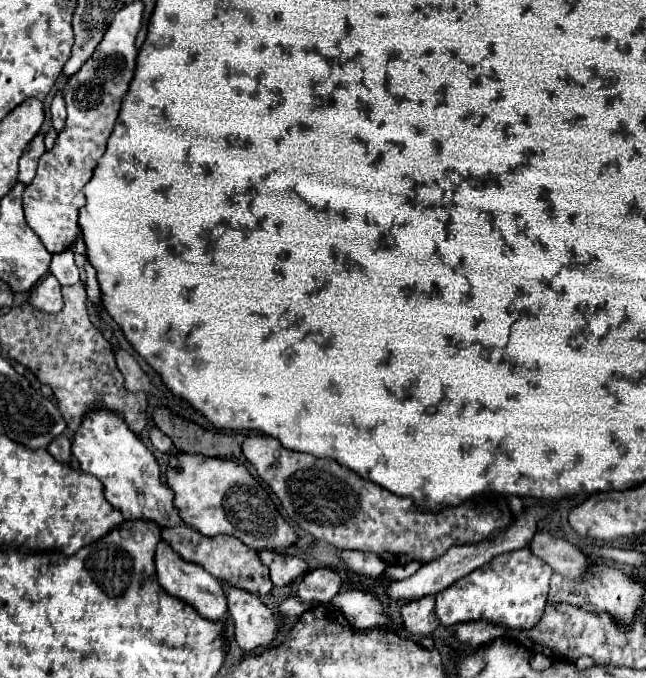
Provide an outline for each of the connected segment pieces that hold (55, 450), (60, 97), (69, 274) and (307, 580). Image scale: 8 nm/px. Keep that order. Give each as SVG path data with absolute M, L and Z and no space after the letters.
M62 434L60 438L56 438L56 442L52 446L48 446L48 452L62 464L70 464L72 462L72 454L70 454L70 440Z
M56 92L50 112L52 112L52 126L56 130L60 130L64 126L64 120L66 120L66 102L64 102L64 94L62 92Z
M64 250L60 254L54 254L52 262L50 262L50 272L56 276L56 280L60 284L76 284L80 280L80 276L78 276L78 268L74 264L74 252Z
M318 568L304 574L304 578L296 588L296 596L300 598L300 602L306 602L306 604L312 604L312 602L326 604L338 594L338 588L340 588L338 572L330 568Z

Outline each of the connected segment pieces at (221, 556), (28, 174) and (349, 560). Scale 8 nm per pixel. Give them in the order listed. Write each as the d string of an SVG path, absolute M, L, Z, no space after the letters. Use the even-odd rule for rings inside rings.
M174 526L174 528L162 528L162 540L176 550L184 560L200 564L206 572L210 572L218 580L226 580L232 586L250 590L252 594L268 594L274 584L270 580L270 570L264 566L256 554L256 550L248 548L244 542L236 540L234 536L204 536L192 526Z
M36 134L34 140L26 146L22 158L20 158L20 172L18 172L18 182L22 184L30 184L34 174L36 174L36 166L40 156L44 154L44 134Z
M338 550L336 556L340 558L340 562L344 562L354 574L360 576L380 576L386 568L384 560L378 558L376 554L368 554L368 552L360 552L360 550Z

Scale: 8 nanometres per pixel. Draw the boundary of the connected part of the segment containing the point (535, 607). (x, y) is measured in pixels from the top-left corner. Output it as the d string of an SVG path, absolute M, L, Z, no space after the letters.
M530 548L500 554L440 592L436 596L436 616L444 626L486 620L508 632L530 630L544 614L550 576L552 568Z

